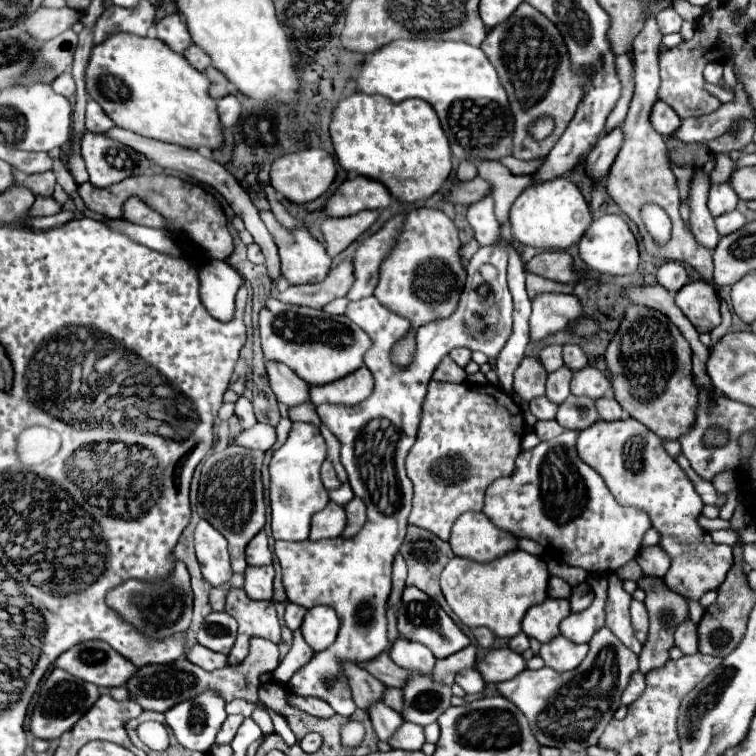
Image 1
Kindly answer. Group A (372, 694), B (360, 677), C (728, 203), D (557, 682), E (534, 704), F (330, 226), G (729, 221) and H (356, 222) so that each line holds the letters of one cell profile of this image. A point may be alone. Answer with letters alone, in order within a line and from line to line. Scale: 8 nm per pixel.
A B
C
D E
F H
G

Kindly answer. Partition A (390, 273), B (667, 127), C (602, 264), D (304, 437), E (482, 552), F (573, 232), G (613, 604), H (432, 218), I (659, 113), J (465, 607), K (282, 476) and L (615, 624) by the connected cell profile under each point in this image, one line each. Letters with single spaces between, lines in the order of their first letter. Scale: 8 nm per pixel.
A H
B I
C
D K
E
F
G L
J

